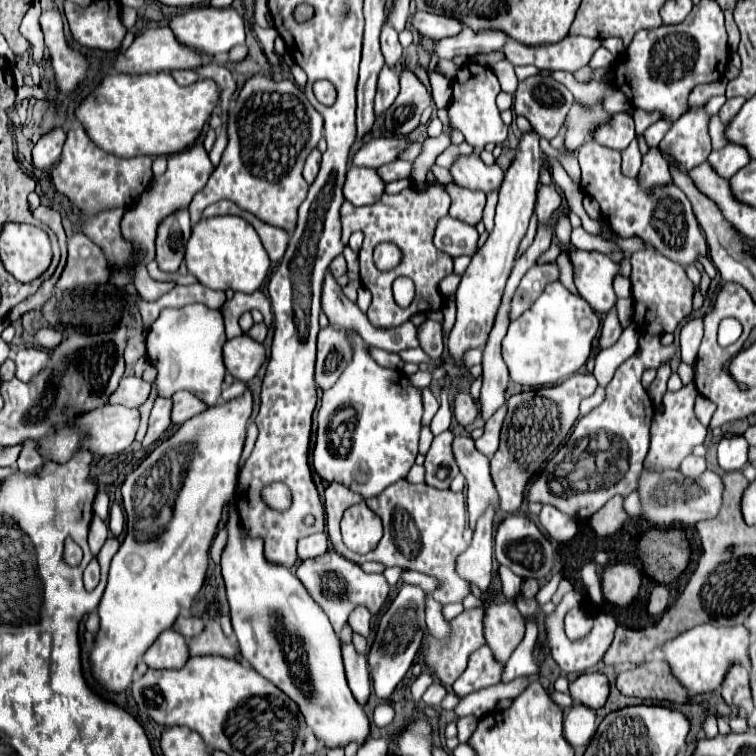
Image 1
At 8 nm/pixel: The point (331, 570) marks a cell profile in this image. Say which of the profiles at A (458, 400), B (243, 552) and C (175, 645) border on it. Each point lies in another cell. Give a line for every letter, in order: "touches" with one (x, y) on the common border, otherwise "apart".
A: apart
B: touches (317, 603)
C: apart

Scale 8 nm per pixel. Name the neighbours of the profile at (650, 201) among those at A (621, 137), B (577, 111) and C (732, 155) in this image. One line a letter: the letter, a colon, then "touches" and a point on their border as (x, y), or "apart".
A: touches (605, 146)
B: touches (585, 144)
C: apart

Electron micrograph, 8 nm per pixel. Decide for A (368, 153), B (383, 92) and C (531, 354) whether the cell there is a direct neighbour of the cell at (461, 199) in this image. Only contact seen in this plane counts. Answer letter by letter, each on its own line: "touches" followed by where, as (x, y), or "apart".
A: apart
B: apart
C: apart

